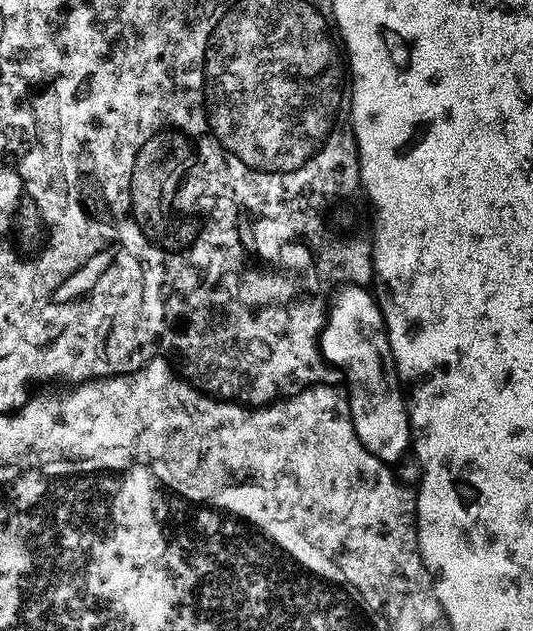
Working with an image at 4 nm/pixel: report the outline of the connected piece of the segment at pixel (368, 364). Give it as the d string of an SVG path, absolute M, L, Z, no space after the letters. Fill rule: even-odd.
M360 284L338 287L328 301L319 343L326 362L338 368L344 383L349 383L347 395L351 422L359 442L363 442L365 449L375 458L387 465L396 465L396 460L410 451L411 425L407 396L397 376L385 319L376 295Z

